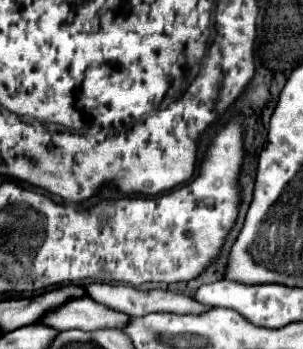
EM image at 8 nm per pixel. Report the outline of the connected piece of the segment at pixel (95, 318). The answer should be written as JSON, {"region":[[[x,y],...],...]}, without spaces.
{"region":[[[88,296],[84,298],[70,298],[62,306],[50,310],[40,318],[40,324],[54,328],[56,332],[64,330],[98,330],[98,328],[120,328],[128,322],[126,314],[110,310],[102,304],[96,304]]]}

